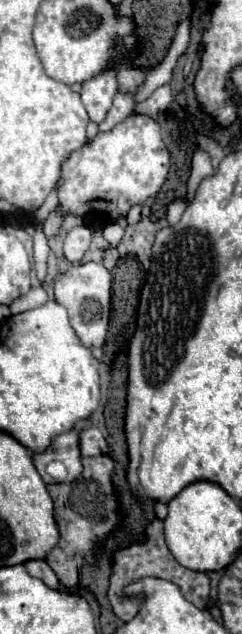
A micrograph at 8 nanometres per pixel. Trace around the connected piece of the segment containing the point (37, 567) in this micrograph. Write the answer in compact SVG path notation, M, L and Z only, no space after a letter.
M28 561L28 563L24 563L24 567L26 567L26 571L28 571L32 577L44 581L50 589L58 589L58 587L60 587L54 571L48 567L46 561Z

